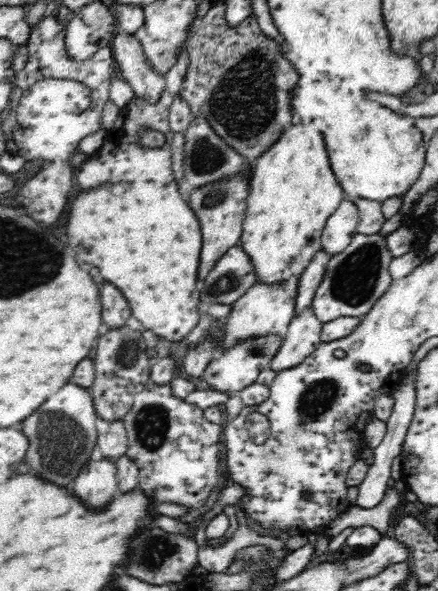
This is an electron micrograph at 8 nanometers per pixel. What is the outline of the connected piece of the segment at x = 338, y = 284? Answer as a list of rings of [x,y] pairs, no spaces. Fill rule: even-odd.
[[[380,232],[372,235],[356,233],[350,245],[328,259],[324,265],[324,277],[312,297],[310,308],[322,324],[329,323],[338,317],[364,317],[372,309],[375,301],[384,295],[393,279],[388,272],[392,256],[386,250],[384,235]]]

